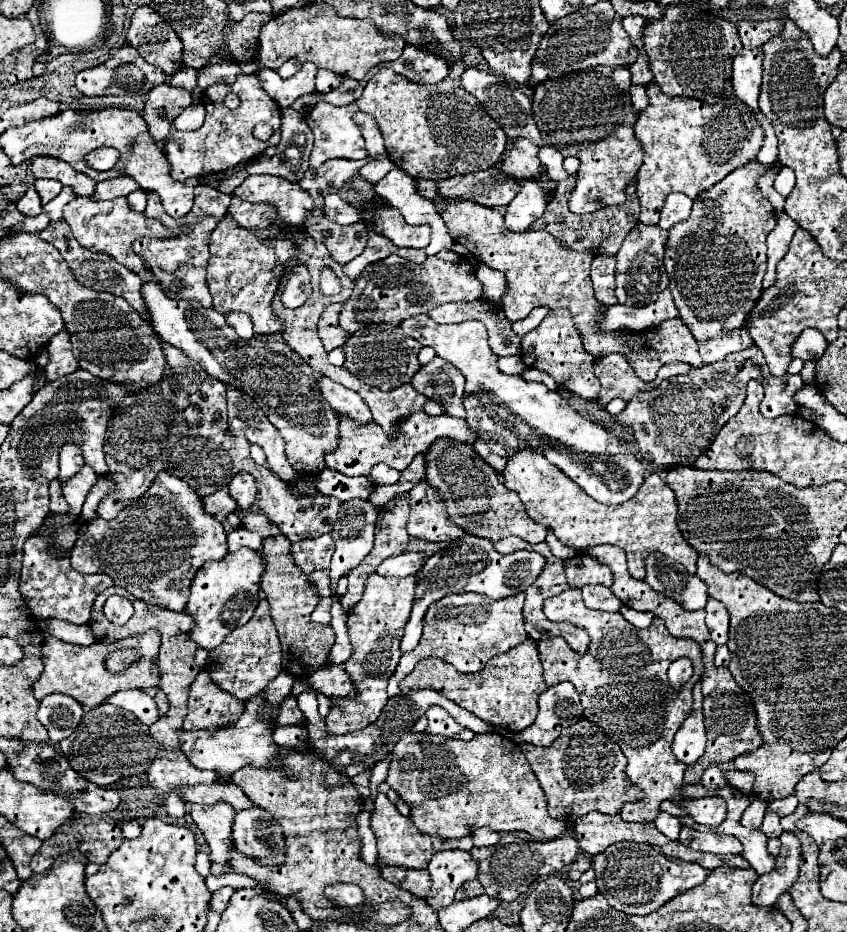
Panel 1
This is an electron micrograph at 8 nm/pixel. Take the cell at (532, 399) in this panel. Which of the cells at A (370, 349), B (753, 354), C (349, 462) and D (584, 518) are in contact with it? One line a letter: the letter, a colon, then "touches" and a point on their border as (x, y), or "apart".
A: touches (410, 336)
B: touches (579, 412)
C: touches (468, 425)
D: touches (576, 482)

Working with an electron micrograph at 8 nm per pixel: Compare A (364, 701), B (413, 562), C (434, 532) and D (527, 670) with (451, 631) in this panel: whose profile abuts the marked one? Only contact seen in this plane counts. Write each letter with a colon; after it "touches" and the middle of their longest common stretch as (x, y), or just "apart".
A: touches (392, 675)
B: apart
C: apart
D: touches (453, 666)

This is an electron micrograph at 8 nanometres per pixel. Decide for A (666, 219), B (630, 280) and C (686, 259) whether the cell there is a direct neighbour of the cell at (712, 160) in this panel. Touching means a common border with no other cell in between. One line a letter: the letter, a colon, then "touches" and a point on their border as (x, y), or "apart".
A: touches (666, 199)
B: touches (648, 224)
C: touches (723, 178)

